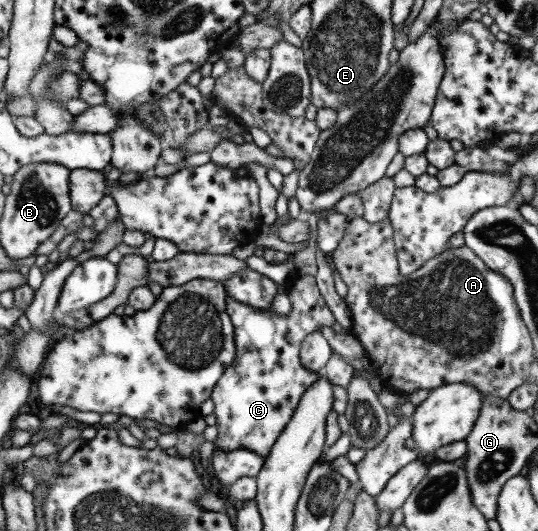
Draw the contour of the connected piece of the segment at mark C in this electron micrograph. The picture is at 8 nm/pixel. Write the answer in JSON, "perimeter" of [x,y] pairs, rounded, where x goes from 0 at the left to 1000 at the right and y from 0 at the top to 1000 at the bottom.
{"perimeter":[[[546,510],[533,522],[528,539],[537,569],[541,569],[539,586],[530,595],[519,595],[507,584],[478,582],[437,569],[429,561],[418,561],[418,589],[426,593],[426,603],[433,612],[435,670],[433,682],[407,708],[407,716],[388,746],[396,757],[394,780],[400,785],[398,802],[403,806],[403,821],[394,831],[398,847],[422,853],[454,846],[485,859],[485,864],[491,866],[507,842],[507,834],[535,798],[556,750],[593,710],[593,701],[578,701],[559,689],[554,663],[559,642],[572,629],[586,621],[597,625],[597,618],[612,618],[623,610],[619,589],[602,571],[586,535],[584,520],[556,518]]]}

